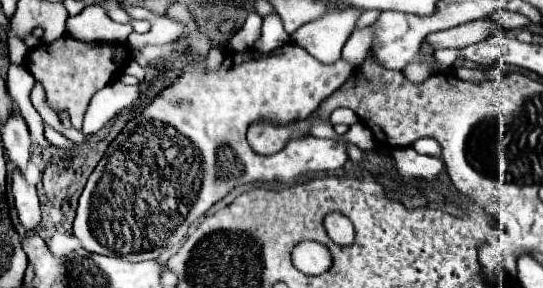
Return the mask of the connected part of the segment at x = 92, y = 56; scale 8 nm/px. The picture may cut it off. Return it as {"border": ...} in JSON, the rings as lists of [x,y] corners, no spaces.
{"border":[[[62,36],[54,40],[52,44],[40,44],[28,54],[28,70],[36,80],[42,82],[46,90],[48,104],[60,102],[58,110],[68,110],[70,120],[76,128],[80,128],[78,122],[84,120],[86,108],[92,100],[92,96],[102,90],[108,82],[114,80],[114,74],[120,70],[120,66],[126,60],[126,48],[112,44],[112,42],[80,42],[72,36]]]}

